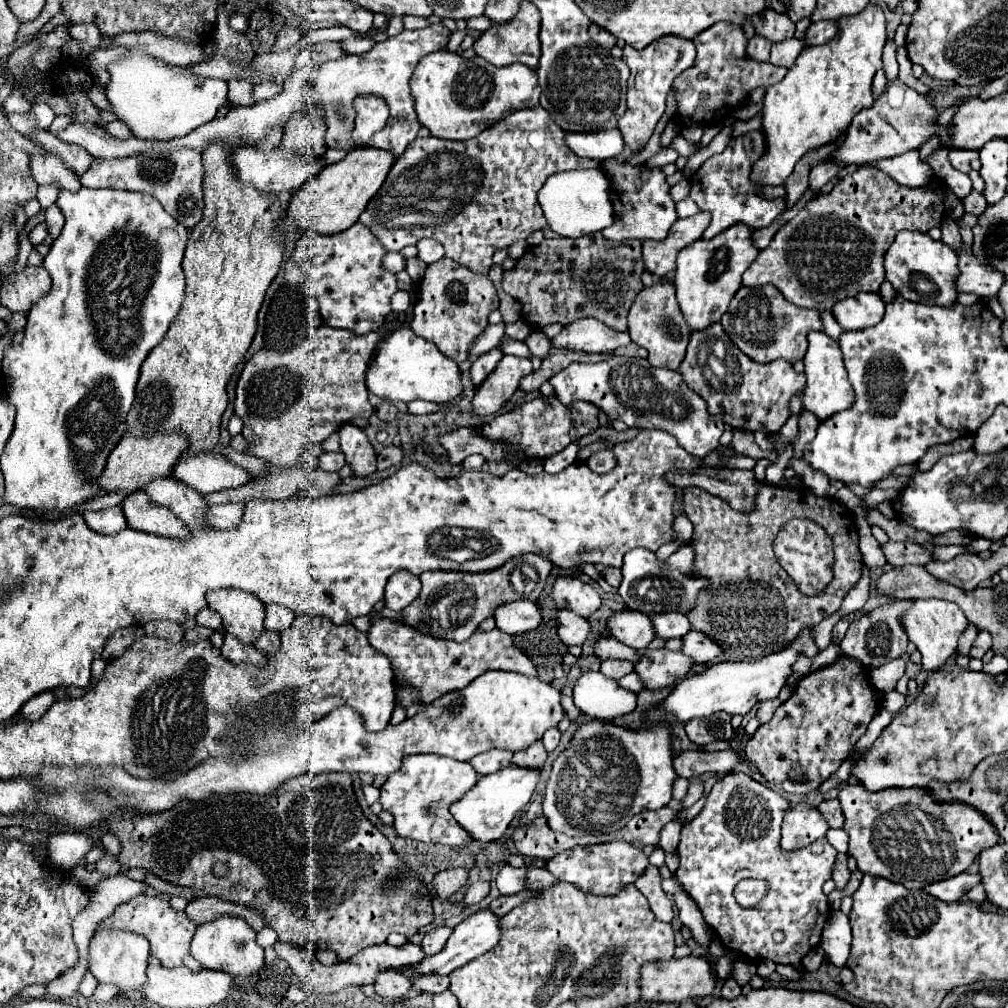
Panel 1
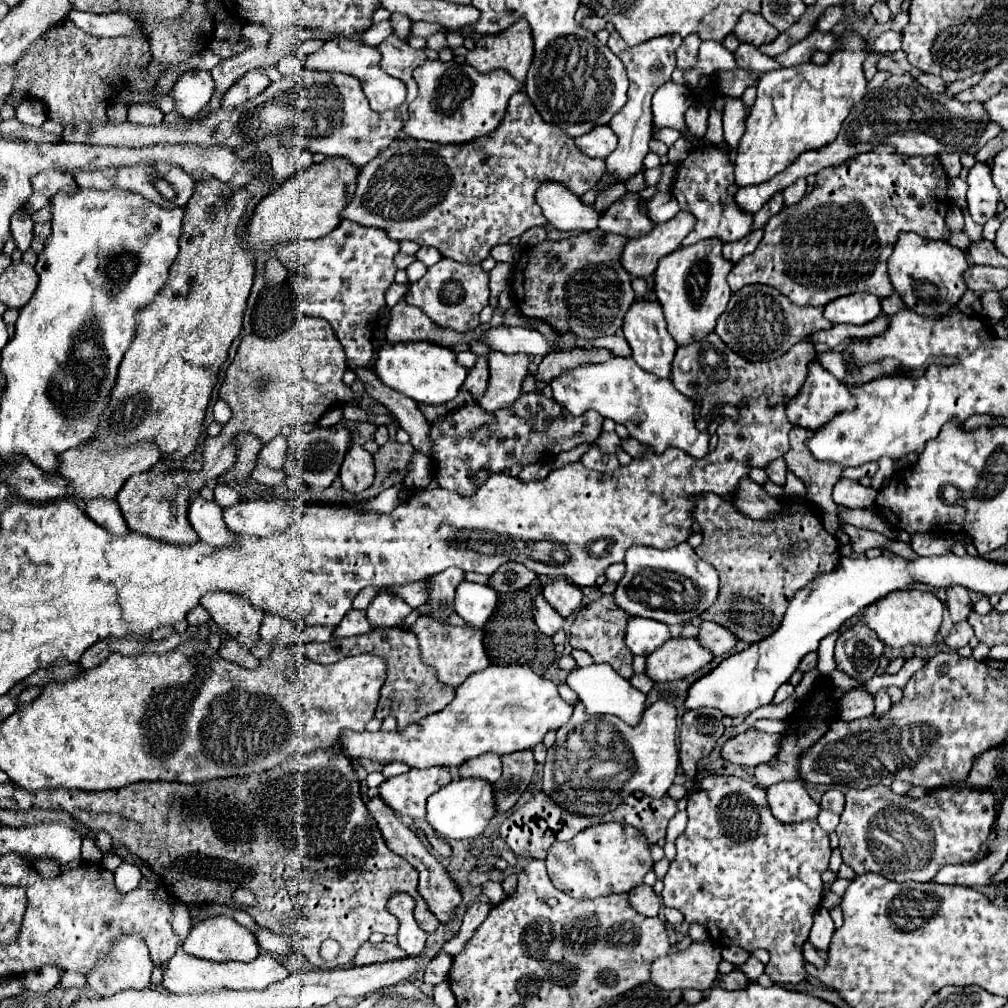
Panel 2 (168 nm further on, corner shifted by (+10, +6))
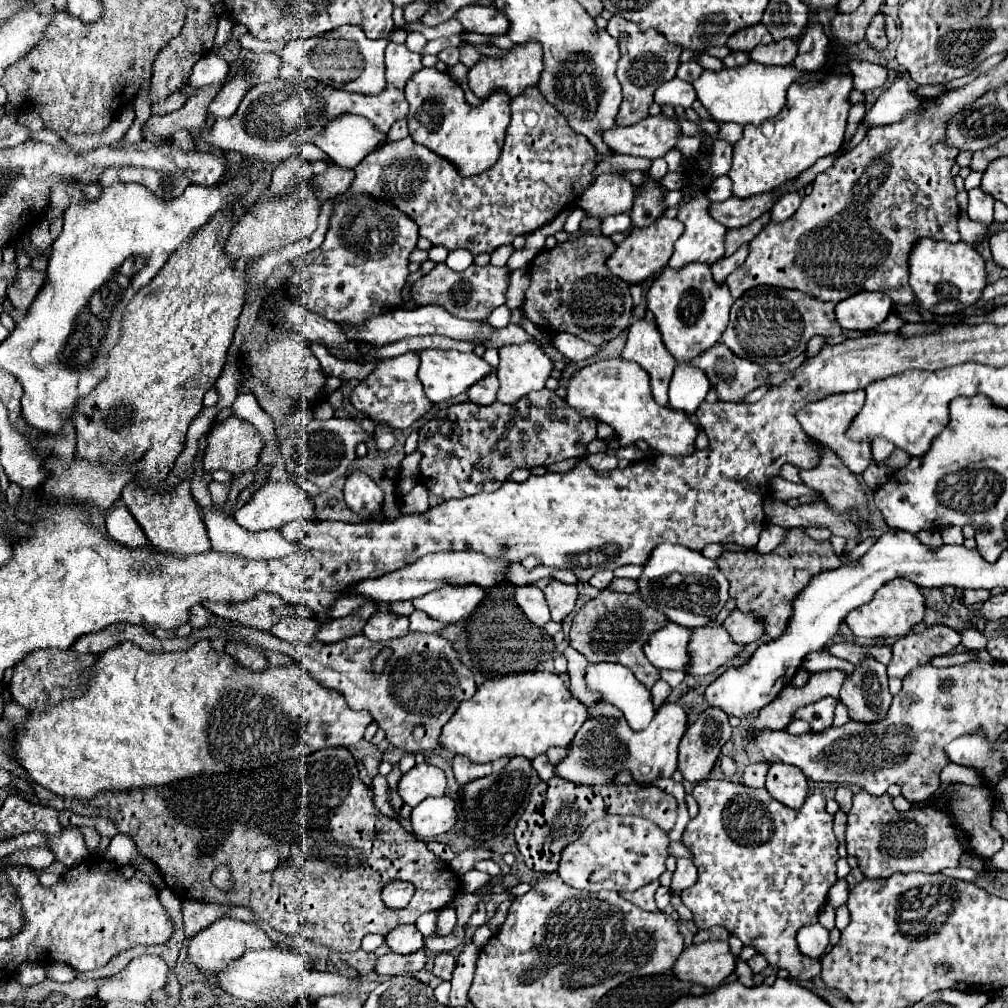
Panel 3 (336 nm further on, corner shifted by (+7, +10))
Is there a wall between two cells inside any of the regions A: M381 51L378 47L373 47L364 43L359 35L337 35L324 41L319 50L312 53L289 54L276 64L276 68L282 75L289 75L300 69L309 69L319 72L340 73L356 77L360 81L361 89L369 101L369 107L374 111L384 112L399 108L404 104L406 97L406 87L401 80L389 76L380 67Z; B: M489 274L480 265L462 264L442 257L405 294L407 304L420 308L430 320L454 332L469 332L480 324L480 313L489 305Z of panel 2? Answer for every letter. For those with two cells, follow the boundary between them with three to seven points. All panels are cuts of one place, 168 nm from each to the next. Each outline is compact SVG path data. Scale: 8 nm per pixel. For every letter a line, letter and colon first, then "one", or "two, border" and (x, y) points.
A: one
B: one

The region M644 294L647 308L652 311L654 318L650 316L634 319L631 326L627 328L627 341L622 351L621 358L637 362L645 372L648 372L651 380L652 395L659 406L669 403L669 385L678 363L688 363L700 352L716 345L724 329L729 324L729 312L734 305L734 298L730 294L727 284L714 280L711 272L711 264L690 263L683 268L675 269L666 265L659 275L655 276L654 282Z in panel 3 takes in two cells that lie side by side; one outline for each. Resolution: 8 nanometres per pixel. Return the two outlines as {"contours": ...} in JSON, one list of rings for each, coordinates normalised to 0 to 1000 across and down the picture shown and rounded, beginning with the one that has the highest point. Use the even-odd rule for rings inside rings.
{"contours":[[[[685,261],[675,267],[661,263],[644,286],[639,292],[642,306],[649,312],[659,342],[673,360],[683,360],[712,340],[722,324],[728,296],[721,282],[708,278],[705,262]]],[[[650,315],[628,317],[622,325],[622,338],[616,355],[632,359],[646,377],[647,392],[654,403],[664,400],[664,382],[673,361],[657,338]]]]}

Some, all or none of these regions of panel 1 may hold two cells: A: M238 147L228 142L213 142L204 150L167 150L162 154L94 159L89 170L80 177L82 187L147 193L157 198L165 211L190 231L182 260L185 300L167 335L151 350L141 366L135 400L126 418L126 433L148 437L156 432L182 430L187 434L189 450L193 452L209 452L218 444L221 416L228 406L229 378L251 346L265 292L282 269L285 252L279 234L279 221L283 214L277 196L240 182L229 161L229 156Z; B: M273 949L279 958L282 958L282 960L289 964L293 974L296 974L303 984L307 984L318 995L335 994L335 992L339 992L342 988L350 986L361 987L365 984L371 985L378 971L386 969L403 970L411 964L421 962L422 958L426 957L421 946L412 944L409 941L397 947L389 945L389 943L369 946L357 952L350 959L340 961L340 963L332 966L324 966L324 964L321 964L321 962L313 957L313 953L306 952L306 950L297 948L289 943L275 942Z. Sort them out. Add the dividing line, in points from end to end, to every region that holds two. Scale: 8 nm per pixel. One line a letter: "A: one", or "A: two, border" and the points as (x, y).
A: two, border (202, 150), (202, 217), (189, 230)
B: one

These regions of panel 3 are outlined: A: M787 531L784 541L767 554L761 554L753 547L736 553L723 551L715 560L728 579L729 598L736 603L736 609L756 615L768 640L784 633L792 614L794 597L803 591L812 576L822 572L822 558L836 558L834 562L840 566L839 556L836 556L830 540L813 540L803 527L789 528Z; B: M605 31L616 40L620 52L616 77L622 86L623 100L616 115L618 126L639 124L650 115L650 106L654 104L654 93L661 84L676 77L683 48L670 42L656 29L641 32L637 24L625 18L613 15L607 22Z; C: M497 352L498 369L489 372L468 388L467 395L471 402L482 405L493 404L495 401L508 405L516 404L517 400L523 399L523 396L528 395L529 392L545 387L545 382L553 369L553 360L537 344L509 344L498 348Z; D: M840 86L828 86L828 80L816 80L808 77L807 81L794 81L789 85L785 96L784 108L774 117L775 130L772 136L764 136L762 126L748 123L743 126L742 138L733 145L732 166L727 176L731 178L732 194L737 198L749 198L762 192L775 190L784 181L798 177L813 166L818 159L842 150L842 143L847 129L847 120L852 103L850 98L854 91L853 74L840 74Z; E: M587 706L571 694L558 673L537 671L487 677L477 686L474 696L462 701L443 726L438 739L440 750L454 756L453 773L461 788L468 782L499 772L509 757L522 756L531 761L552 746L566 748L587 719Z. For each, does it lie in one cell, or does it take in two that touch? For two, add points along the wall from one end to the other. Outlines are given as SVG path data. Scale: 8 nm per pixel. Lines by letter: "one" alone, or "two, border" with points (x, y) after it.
A: one
B: one
C: two, border (495, 370), (498, 381), (496, 389), (497, 400)
D: one
E: two, border (454, 756), (456, 754), (461, 755), (476, 763), (493, 761), (503, 756), (508, 757)

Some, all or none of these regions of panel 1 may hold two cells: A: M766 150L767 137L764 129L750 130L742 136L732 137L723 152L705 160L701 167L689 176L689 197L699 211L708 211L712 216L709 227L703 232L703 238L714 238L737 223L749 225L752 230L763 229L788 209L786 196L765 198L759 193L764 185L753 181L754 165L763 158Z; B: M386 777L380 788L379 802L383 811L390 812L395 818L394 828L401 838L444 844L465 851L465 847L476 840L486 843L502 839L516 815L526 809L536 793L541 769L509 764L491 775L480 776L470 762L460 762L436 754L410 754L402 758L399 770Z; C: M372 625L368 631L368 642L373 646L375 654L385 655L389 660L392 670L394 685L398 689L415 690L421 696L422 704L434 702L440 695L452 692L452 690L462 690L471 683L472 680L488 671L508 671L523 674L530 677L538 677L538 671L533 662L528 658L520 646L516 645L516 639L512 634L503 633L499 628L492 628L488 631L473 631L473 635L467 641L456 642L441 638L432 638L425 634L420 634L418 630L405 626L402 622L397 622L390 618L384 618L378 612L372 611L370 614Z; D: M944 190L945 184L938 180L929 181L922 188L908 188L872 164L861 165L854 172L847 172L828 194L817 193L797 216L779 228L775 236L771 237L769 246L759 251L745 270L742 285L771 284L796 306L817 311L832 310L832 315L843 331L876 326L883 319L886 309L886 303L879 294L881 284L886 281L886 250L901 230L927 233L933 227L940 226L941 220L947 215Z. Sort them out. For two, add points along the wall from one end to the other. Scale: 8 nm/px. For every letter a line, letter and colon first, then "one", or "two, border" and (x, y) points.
A: one
B: two, border (480, 776), (449, 807), (449, 811), (454, 819), (476, 839)
C: one
D: two, border (878, 293), (874, 291), (859, 291), (854, 295), (837, 301), (832, 306), (832, 309)

